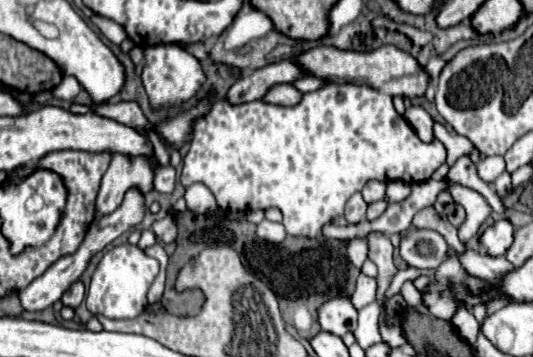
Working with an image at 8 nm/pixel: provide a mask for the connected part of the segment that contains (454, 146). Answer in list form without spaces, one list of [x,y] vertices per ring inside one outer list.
[[[434,121],[434,135],[436,139],[440,139],[446,149],[448,149],[448,165],[452,167],[462,155],[472,155],[472,161],[478,163],[478,151],[476,147],[472,147],[472,143],[468,143],[468,139],[460,137],[460,135],[452,135],[446,131],[446,127],[440,121]]]

